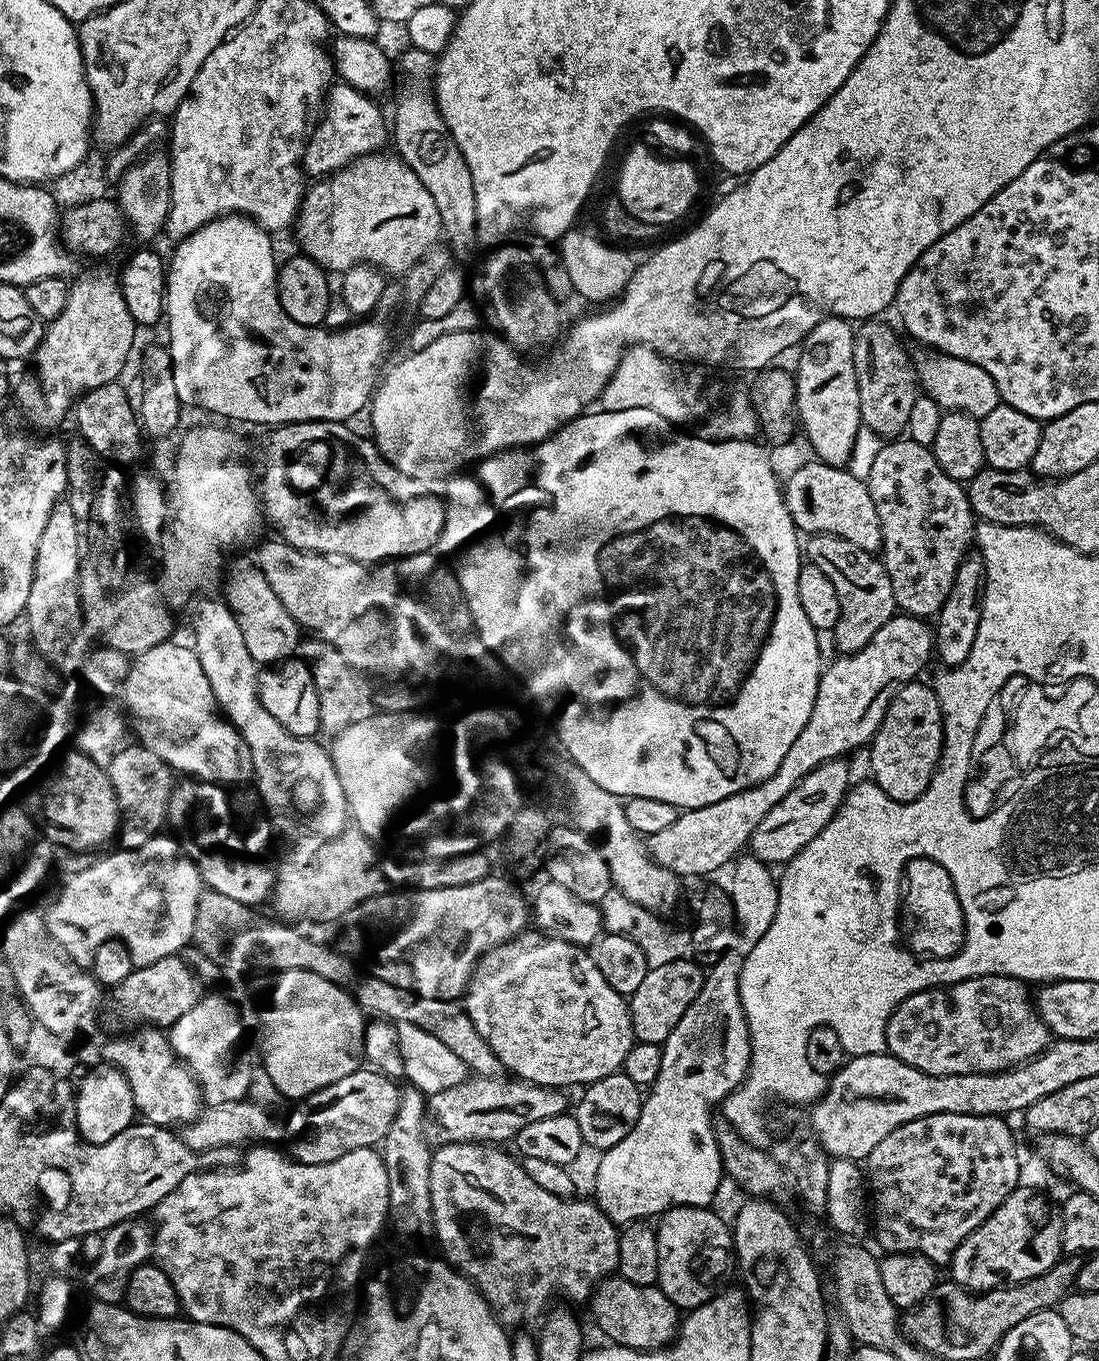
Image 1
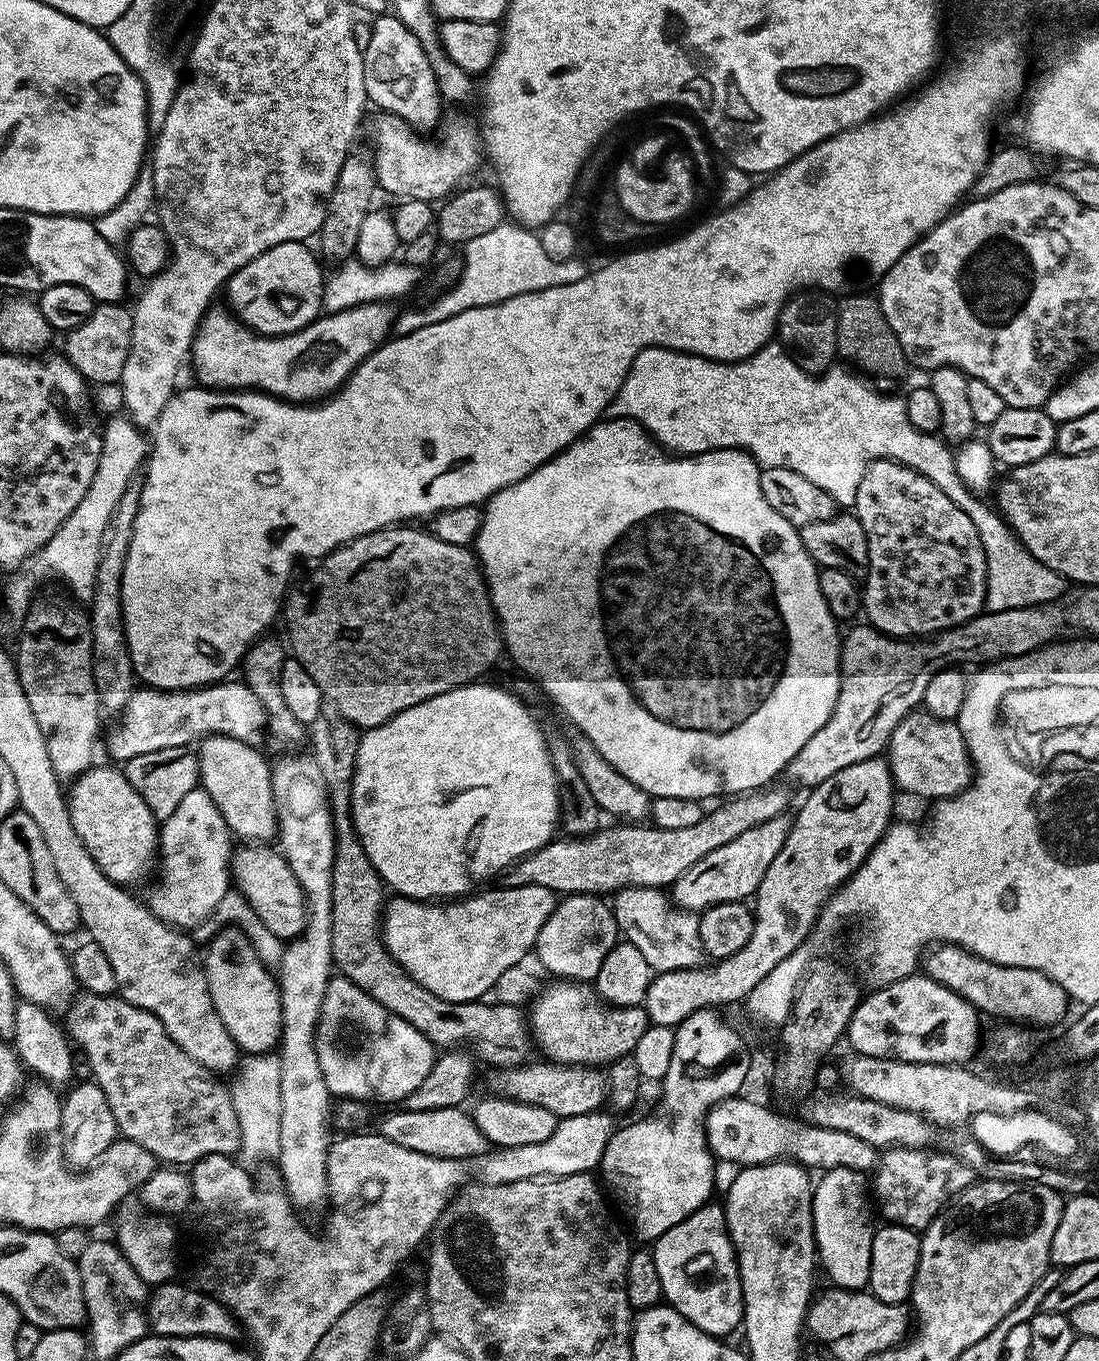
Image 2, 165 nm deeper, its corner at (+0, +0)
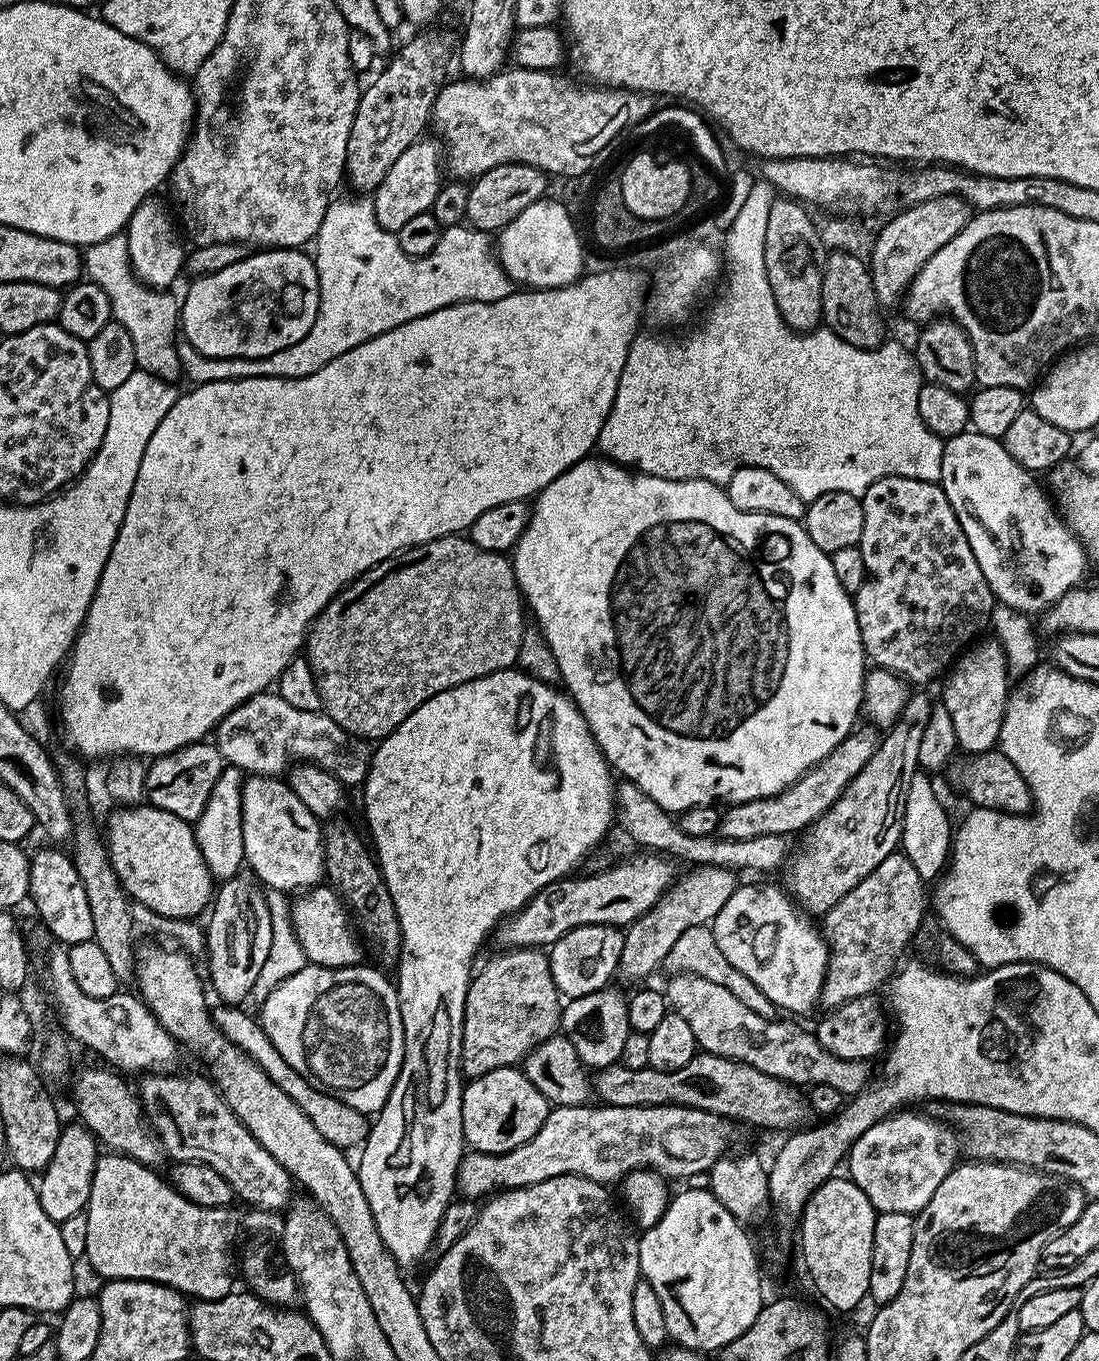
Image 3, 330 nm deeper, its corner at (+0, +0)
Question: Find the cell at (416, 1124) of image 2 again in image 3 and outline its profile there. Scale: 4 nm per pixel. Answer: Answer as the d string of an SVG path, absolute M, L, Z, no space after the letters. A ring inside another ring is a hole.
M240 1006L219 1007L211 1009L212 1021L216 1023L216 1027L226 1034L226 1038L230 1038L230 1042L234 1042L234 1046L238 1046L238 1050L245 1052L255 1064L262 1066L262 1070L266 1070L266 1078L270 1078L276 1086L281 1087L290 1098L294 1099L295 1104L310 1118L314 1123L314 1128L328 1142L341 1150L349 1150L348 1148L352 1146L358 1148L363 1145L368 1139L370 1127L365 1113L354 1110L353 1107L326 1094L302 1078L298 1070L294 1070L294 1066L290 1066L290 1062L286 1062L286 1058L282 1058L282 1054L274 1050L272 1039L266 1034L266 1030L262 1030L259 1019L253 1013L251 1016L250 1013L243 1012L244 1008Z

